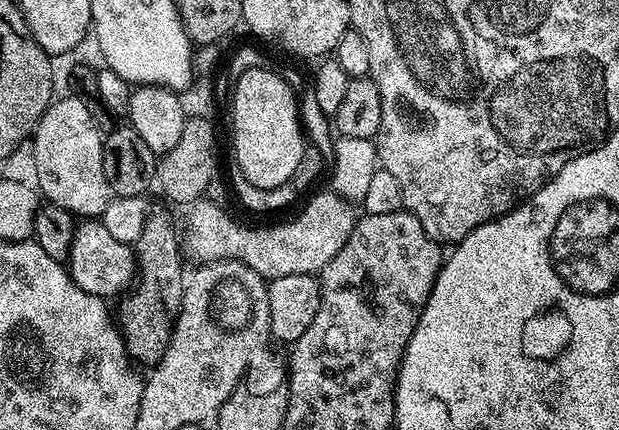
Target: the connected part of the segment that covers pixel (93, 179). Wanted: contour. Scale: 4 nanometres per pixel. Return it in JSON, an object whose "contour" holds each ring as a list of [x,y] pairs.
{"contour":[[[76,95],[68,96],[58,96],[50,101],[45,114],[38,117],[31,134],[33,169],[37,172],[35,185],[40,196],[48,204],[63,207],[77,219],[97,219],[104,214],[111,200],[107,175],[103,175],[103,135],[95,127],[91,115],[87,112],[87,107],[83,107],[81,98]]]}

